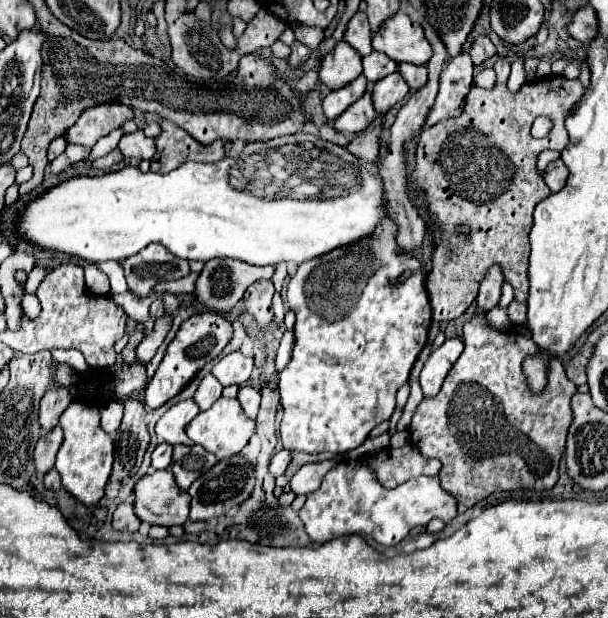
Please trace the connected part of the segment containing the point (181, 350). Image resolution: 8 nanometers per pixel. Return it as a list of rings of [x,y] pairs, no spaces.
[[[200,311],[200,313],[192,315],[190,319],[186,319],[182,323],[180,331],[176,333],[174,341],[168,345],[166,355],[164,355],[156,375],[150,379],[150,383],[144,391],[144,405],[148,405],[150,409],[158,409],[168,399],[178,395],[206,363],[210,363],[214,357],[220,355],[220,351],[230,343],[230,339],[232,339],[232,325],[222,313]]]

